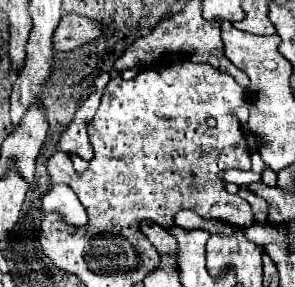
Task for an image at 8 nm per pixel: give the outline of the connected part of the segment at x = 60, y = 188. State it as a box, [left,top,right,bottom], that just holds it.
[41,184,87,226]

